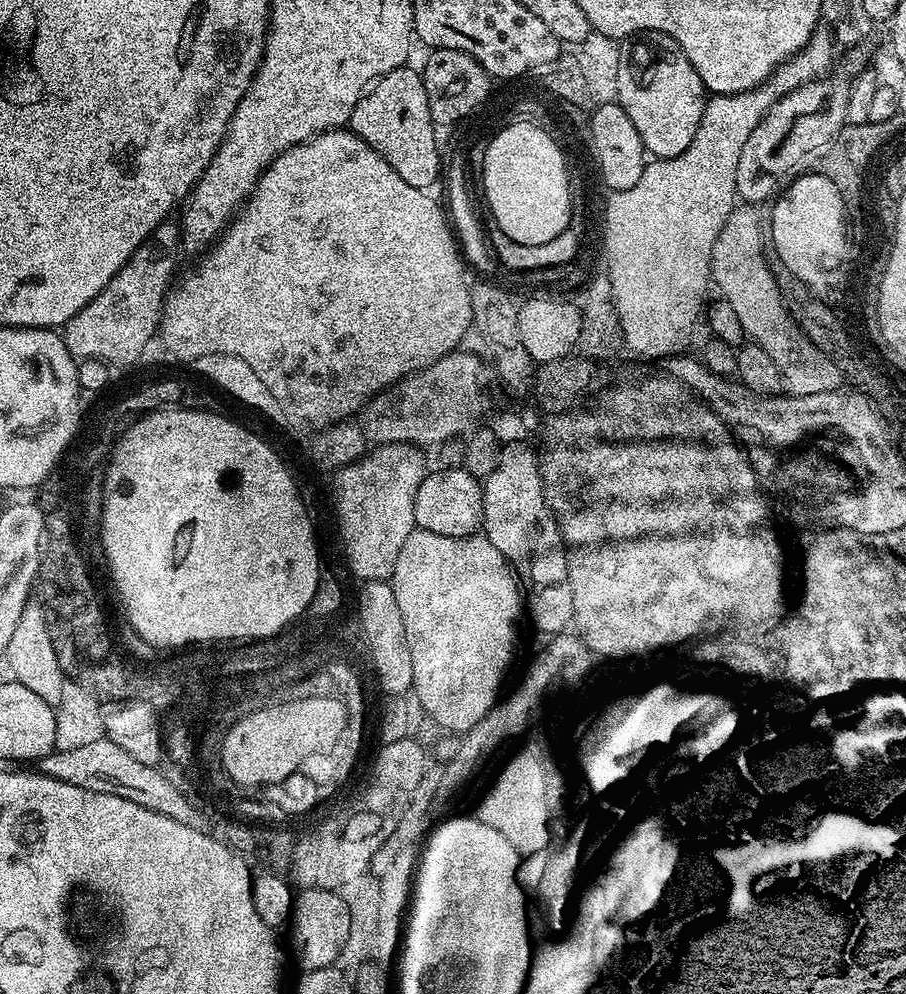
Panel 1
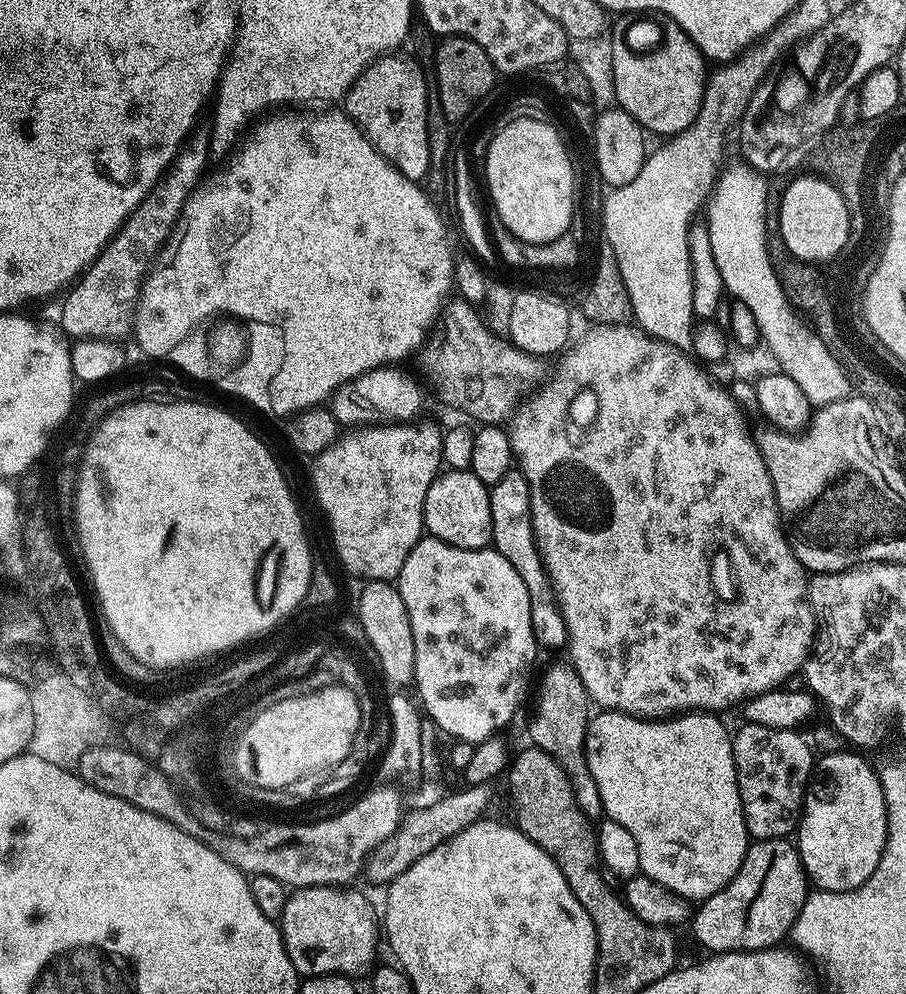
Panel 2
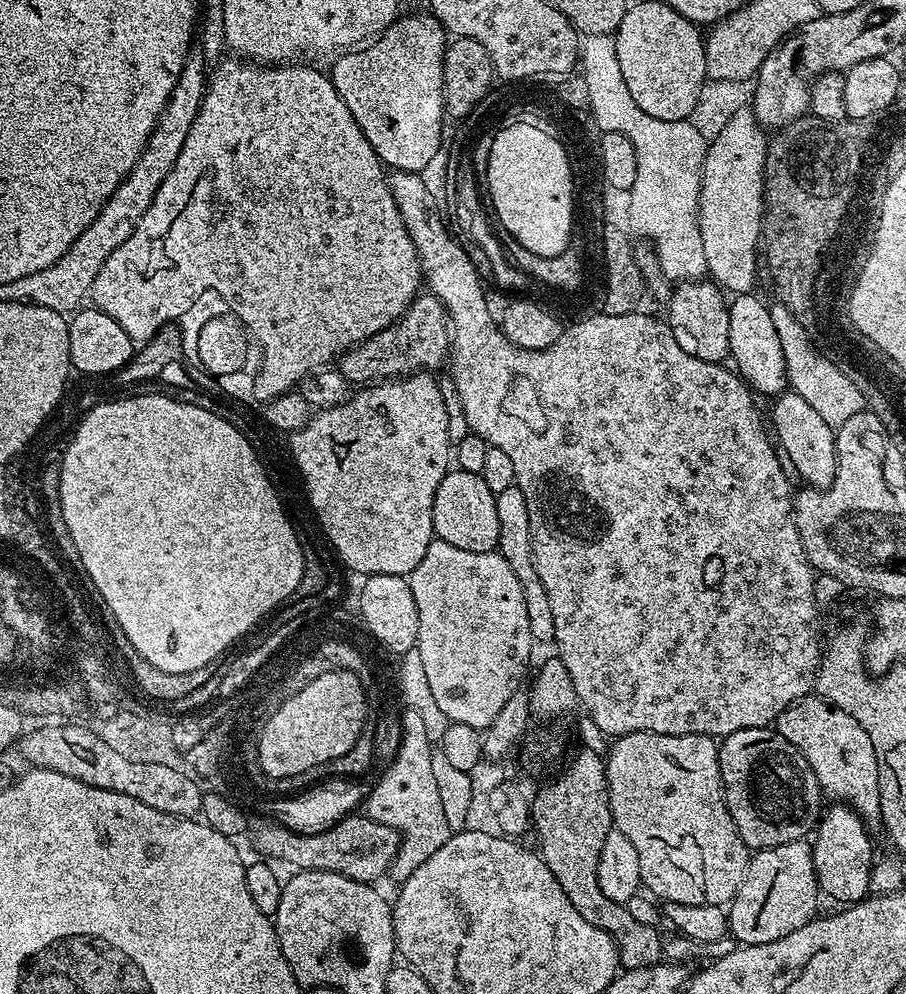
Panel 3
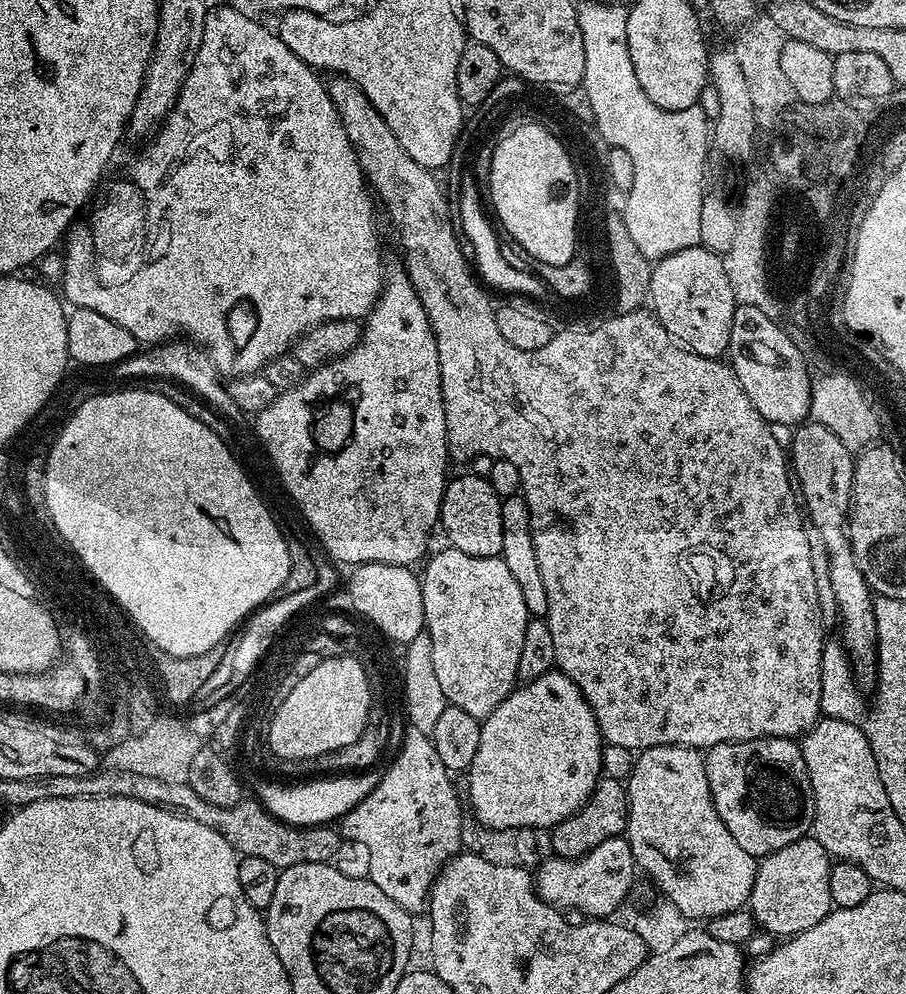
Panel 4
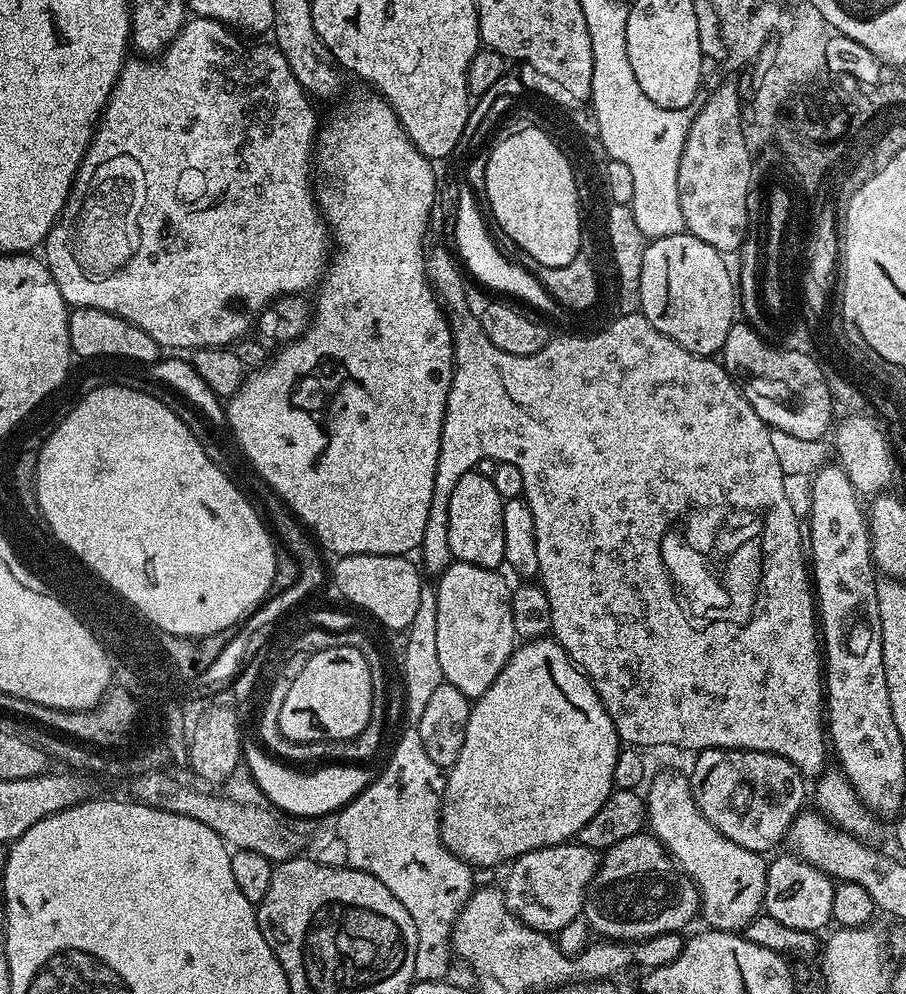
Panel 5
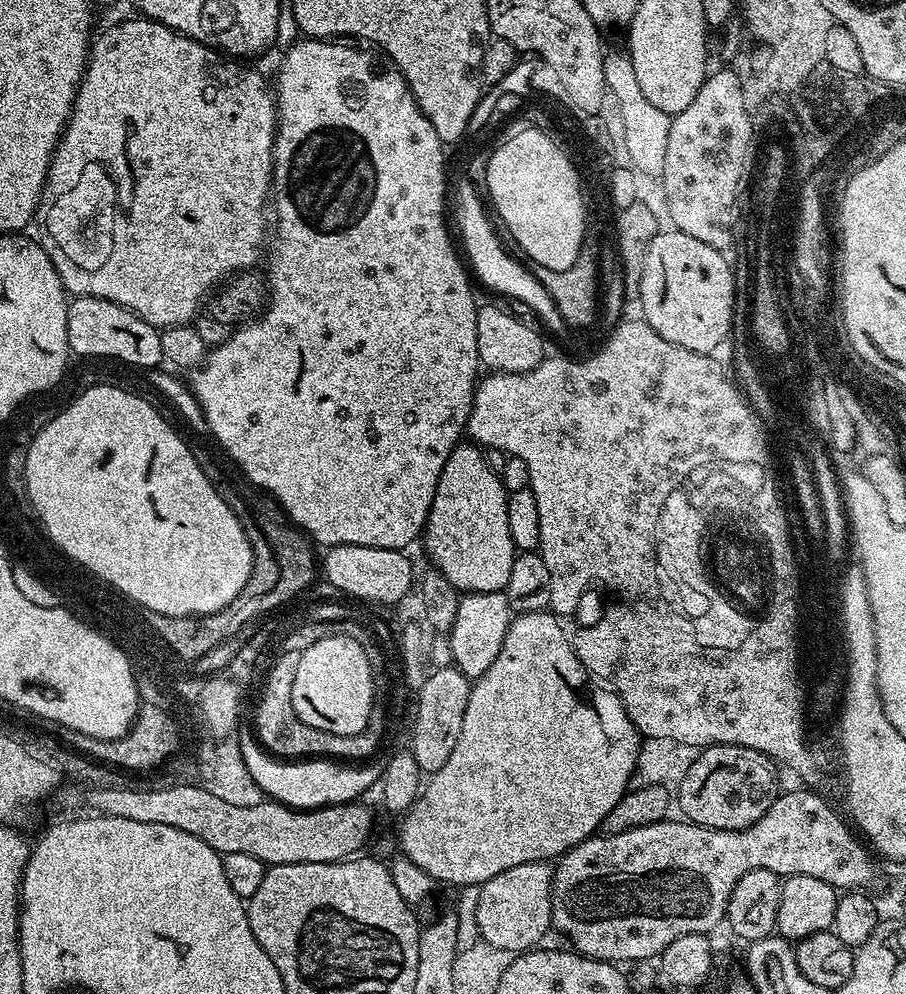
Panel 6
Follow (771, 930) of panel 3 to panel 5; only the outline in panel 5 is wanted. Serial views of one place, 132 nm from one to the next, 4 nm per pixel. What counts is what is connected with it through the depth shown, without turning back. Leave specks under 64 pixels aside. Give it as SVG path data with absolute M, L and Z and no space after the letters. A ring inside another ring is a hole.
M783 855L769 863L763 911L768 913L770 918L776 918L783 926L798 931L819 933L819 928L833 923L836 884L832 877L812 866L810 862L800 859L799 856Z

